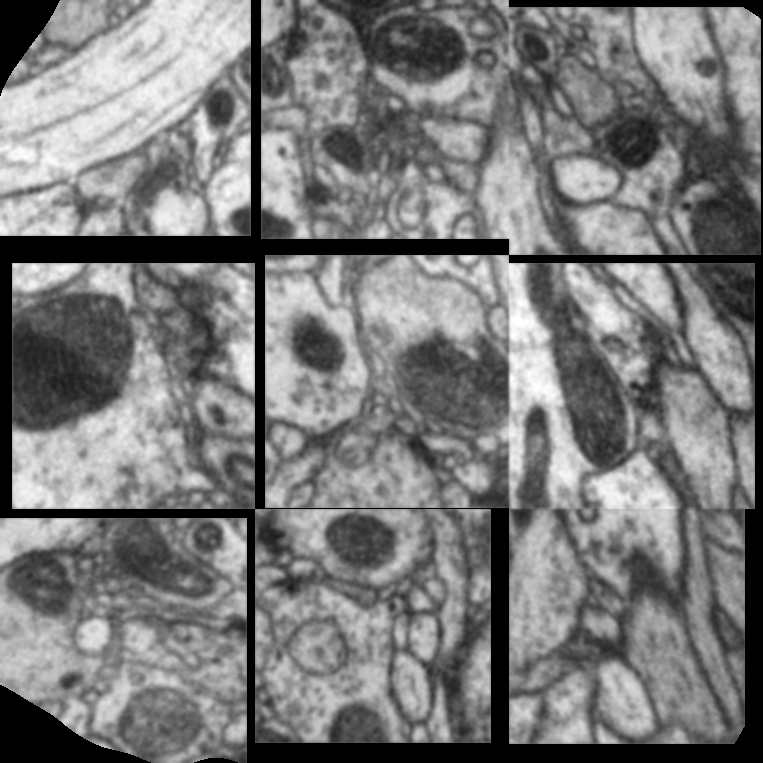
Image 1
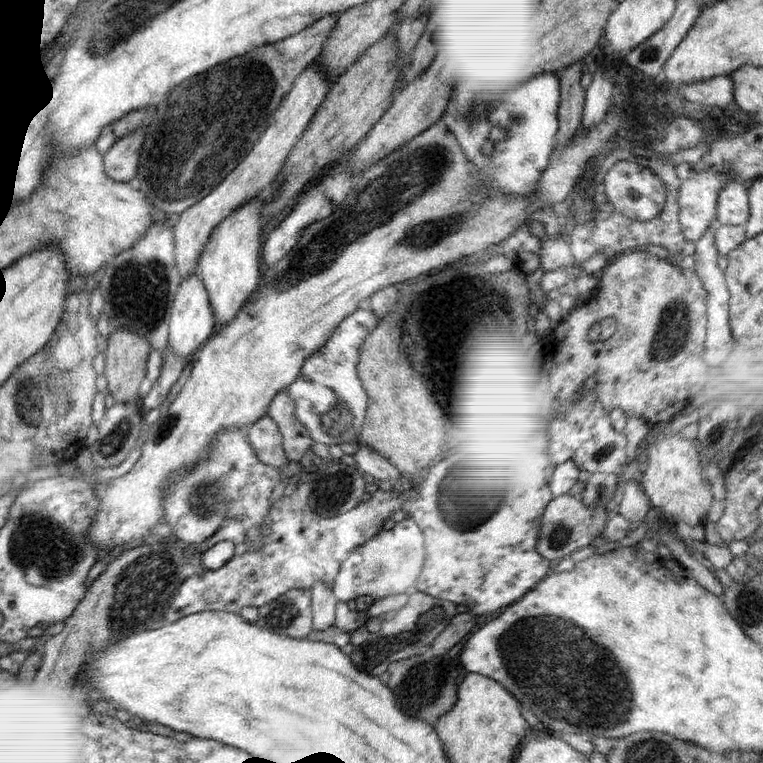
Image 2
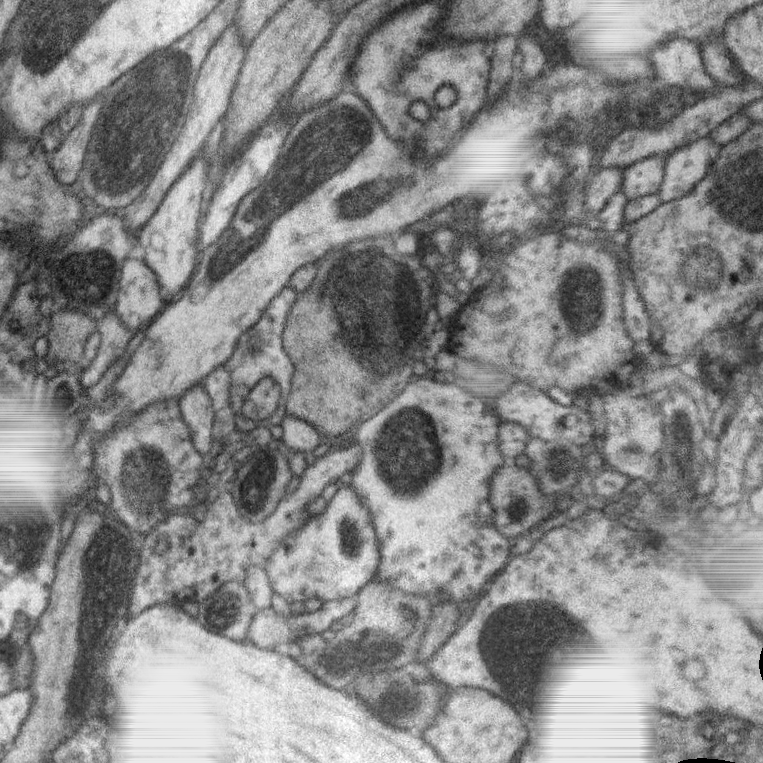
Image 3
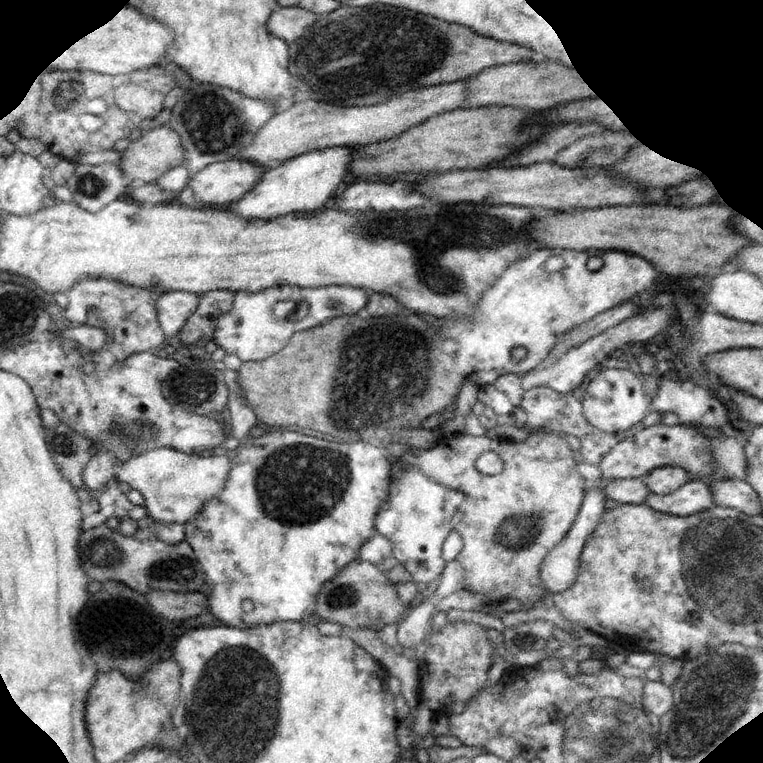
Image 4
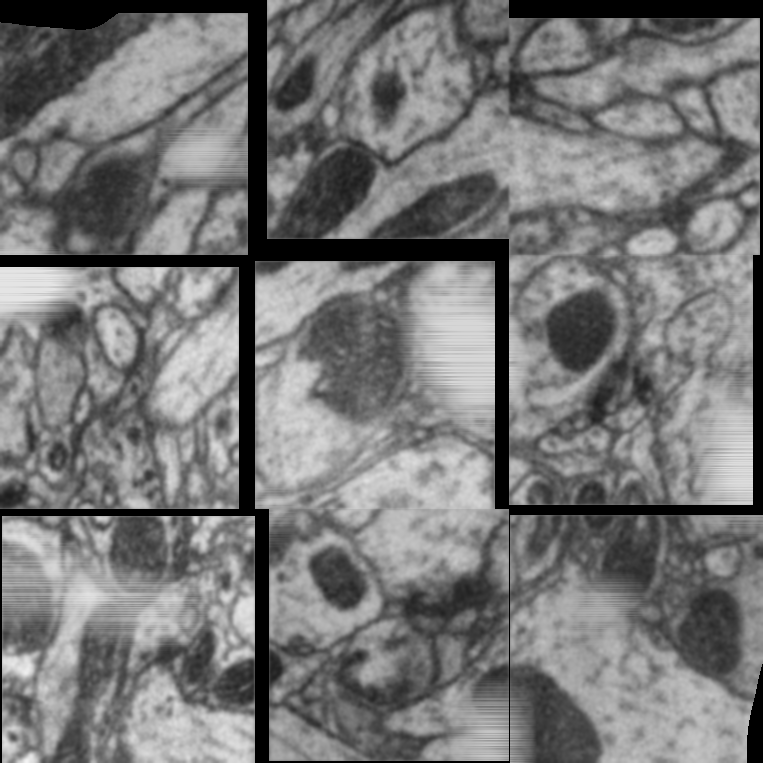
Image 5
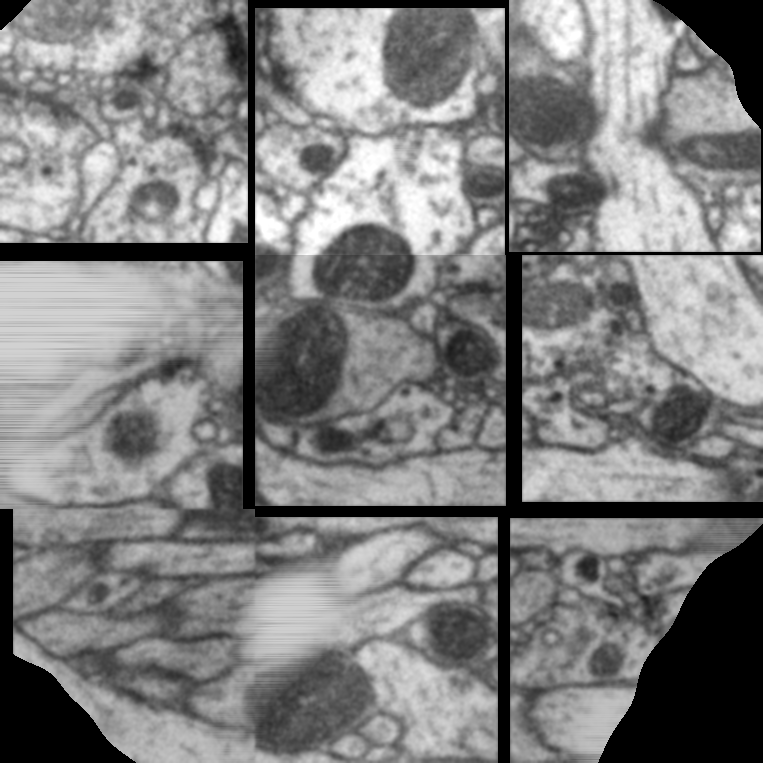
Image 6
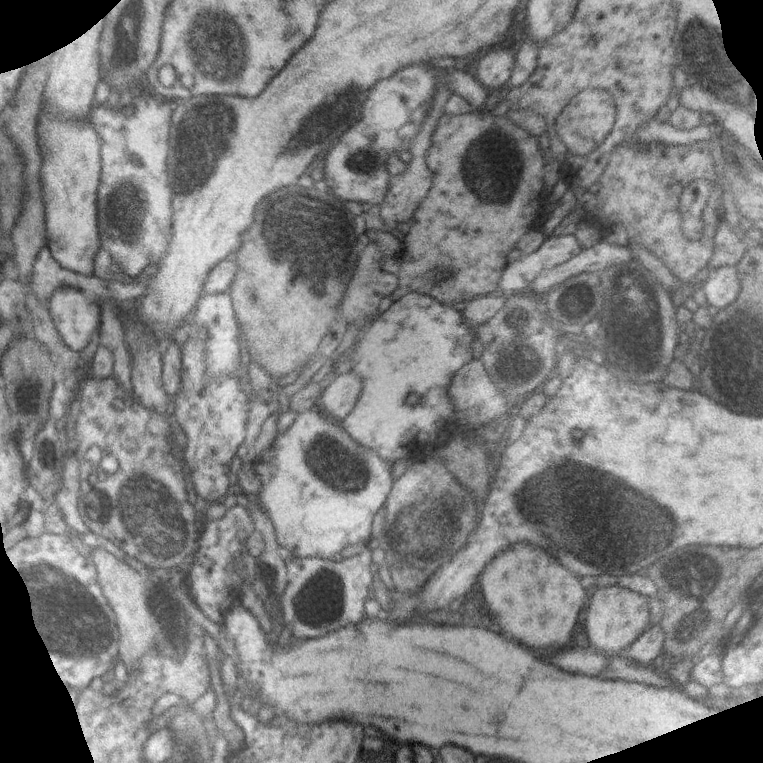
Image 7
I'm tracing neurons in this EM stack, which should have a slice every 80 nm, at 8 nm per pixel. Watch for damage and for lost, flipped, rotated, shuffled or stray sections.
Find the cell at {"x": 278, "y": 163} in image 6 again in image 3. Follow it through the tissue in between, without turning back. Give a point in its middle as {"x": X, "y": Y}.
{"x": 519, "y": 505}

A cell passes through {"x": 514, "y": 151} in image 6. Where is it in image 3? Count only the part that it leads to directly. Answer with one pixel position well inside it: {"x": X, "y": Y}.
{"x": 444, "y": 623}

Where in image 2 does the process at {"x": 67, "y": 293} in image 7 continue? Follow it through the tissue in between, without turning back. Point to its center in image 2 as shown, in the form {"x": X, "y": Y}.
{"x": 193, "y": 319}

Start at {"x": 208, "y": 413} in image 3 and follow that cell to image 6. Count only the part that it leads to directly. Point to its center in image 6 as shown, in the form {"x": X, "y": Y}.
{"x": 498, "y": 429}

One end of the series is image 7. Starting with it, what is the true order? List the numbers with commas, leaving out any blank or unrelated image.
7, 5, 1, 3, 2, 4, 6

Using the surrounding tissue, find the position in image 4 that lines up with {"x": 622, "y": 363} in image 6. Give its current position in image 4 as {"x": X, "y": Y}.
{"x": 58, "y": 373}

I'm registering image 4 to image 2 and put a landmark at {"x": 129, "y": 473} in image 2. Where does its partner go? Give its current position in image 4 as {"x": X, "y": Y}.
{"x": 84, "y": 218}

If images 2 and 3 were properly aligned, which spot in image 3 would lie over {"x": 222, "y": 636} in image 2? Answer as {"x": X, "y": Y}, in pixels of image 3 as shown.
{"x": 171, "y": 632}

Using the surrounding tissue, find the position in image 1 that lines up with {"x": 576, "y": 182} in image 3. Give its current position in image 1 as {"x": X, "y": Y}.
{"x": 456, "y": 577}

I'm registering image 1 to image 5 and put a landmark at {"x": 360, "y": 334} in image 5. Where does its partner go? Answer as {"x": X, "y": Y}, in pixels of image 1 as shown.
{"x": 485, "y": 400}

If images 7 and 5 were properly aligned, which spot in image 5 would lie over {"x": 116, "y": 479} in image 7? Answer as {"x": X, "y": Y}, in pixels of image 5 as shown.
{"x": 114, "y": 502}

